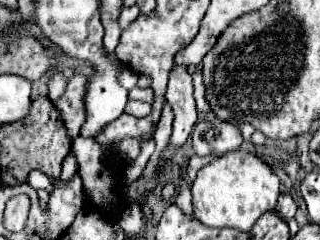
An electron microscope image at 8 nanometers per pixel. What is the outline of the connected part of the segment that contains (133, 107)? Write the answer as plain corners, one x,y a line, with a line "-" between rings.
129,100
127,108
125,108
127,114
133,114
133,116
147,116
147,112
151,112
151,106
145,104
145,102
137,102
137,100

